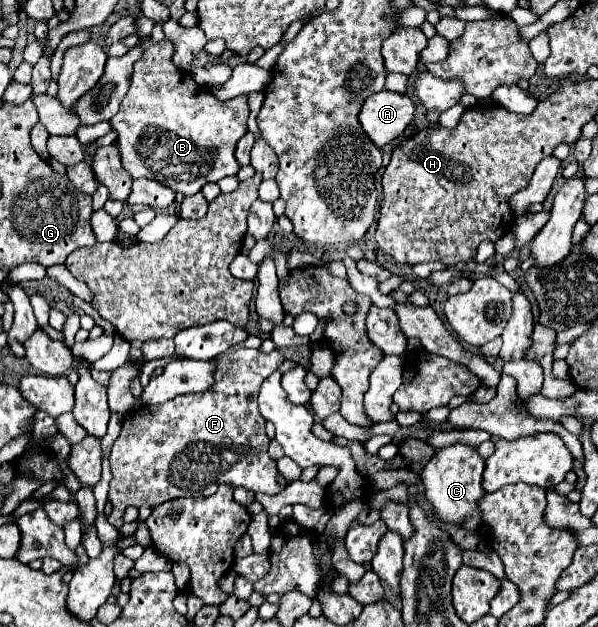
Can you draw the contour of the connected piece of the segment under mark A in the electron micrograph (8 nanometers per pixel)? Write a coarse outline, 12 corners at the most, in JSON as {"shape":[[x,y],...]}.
{"shape":[[382,90],[364,100],[358,122],[386,146],[414,114],[406,94]]}

